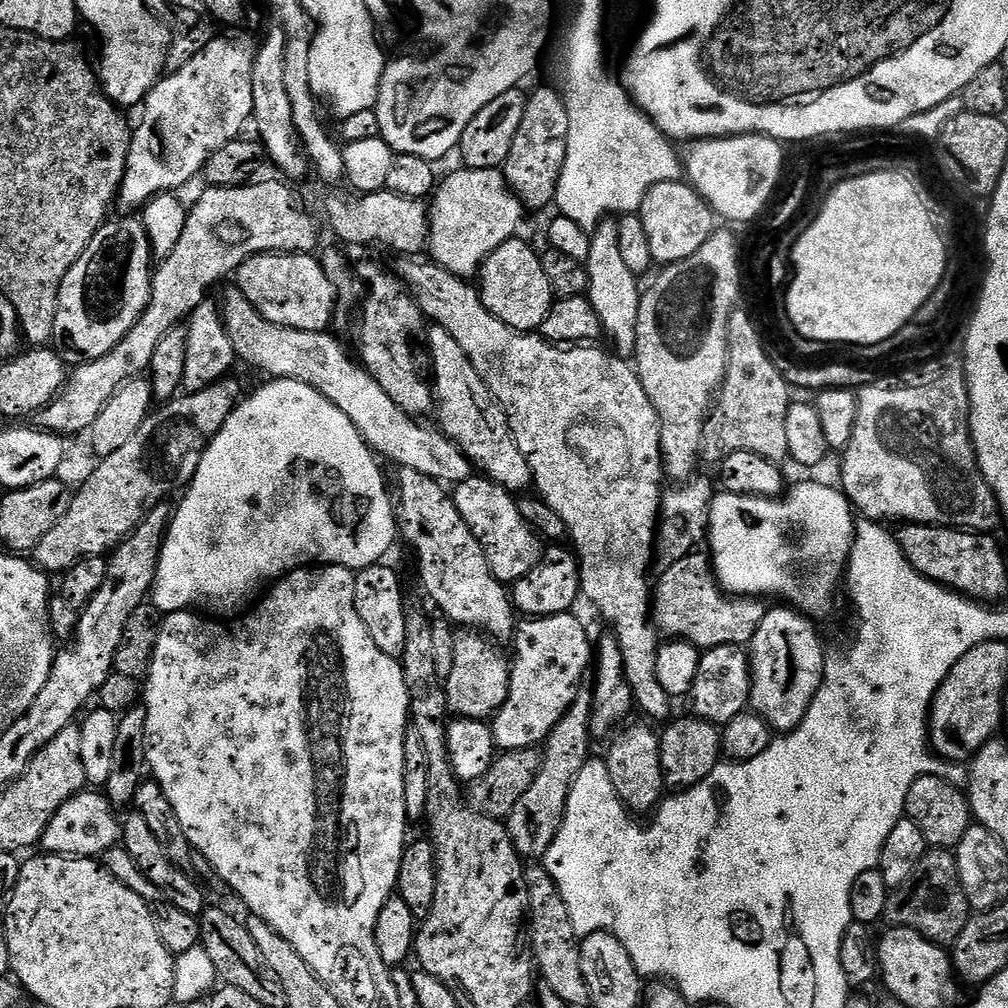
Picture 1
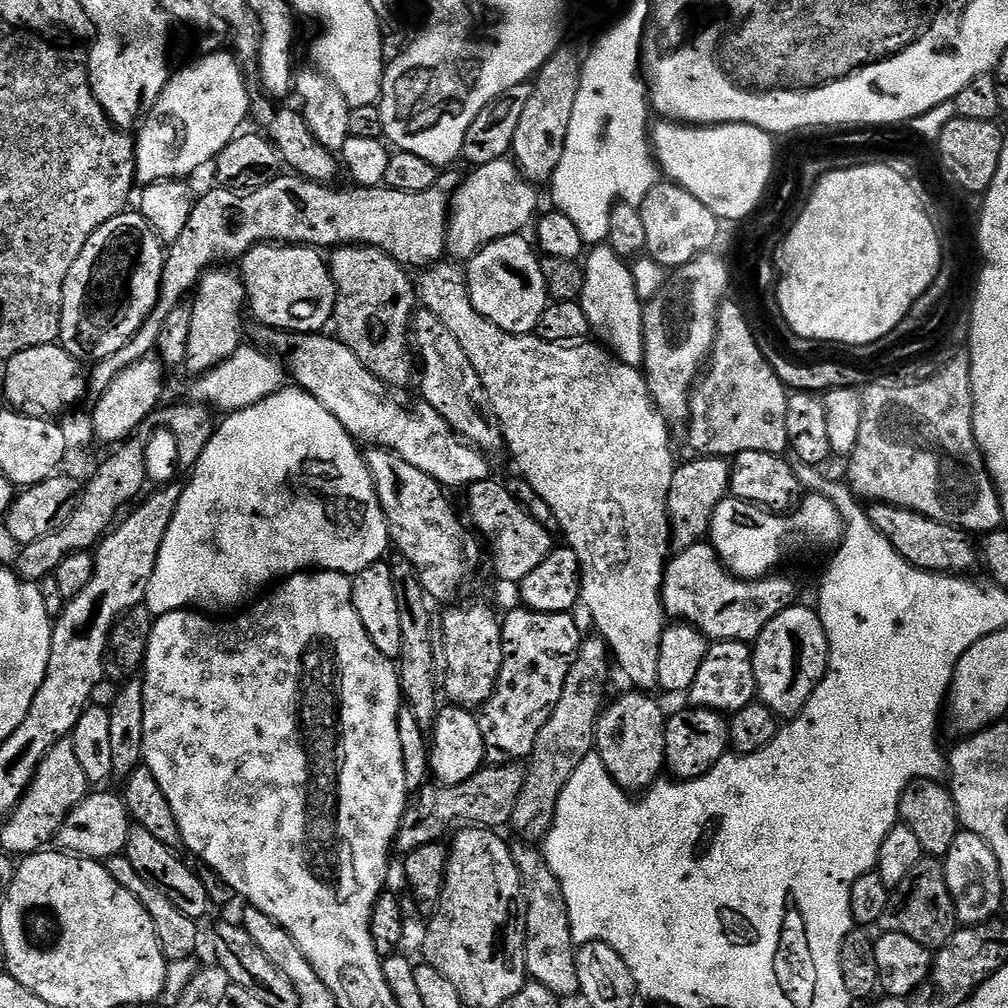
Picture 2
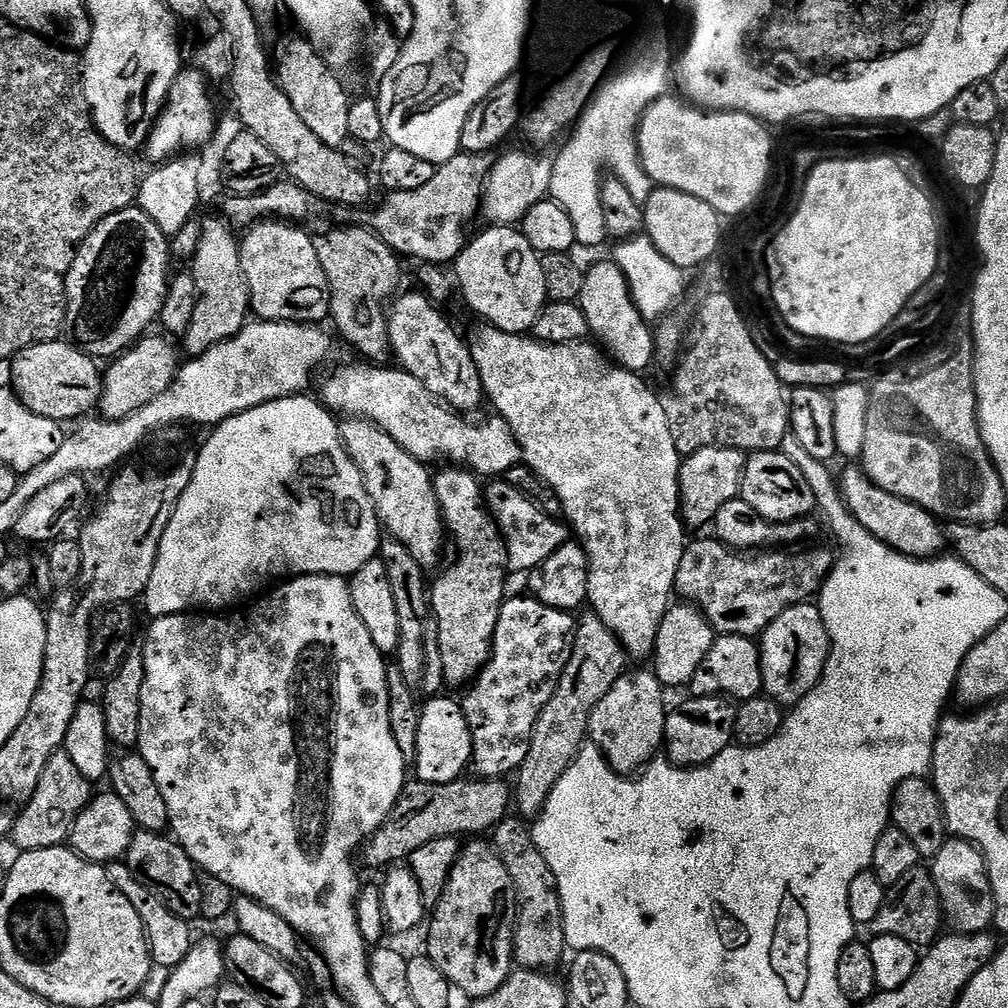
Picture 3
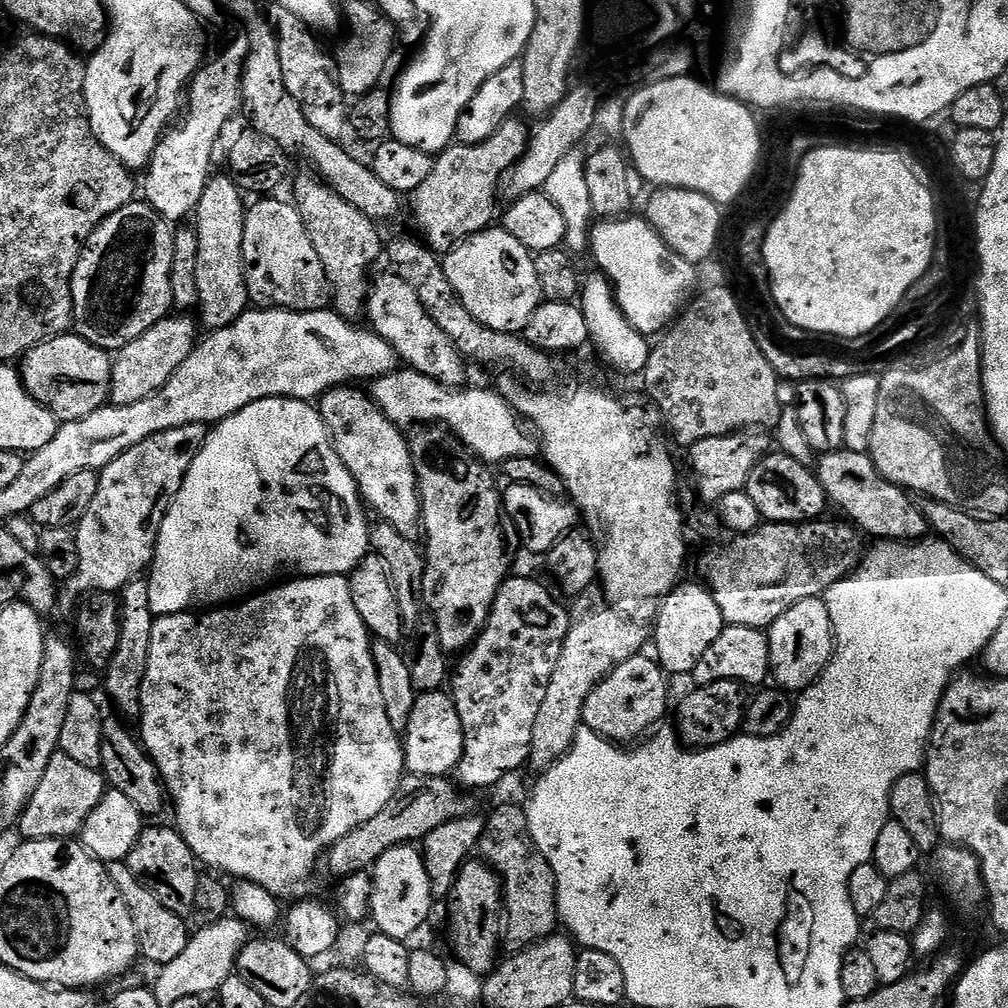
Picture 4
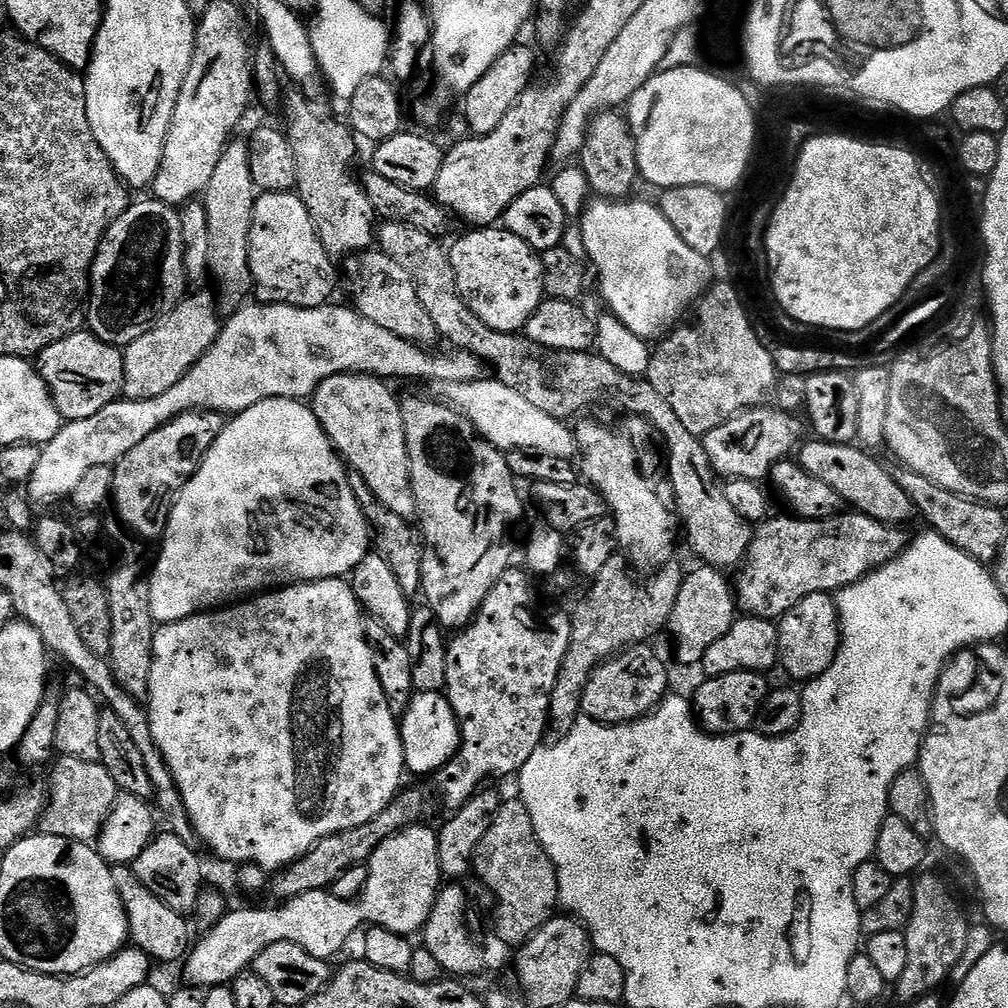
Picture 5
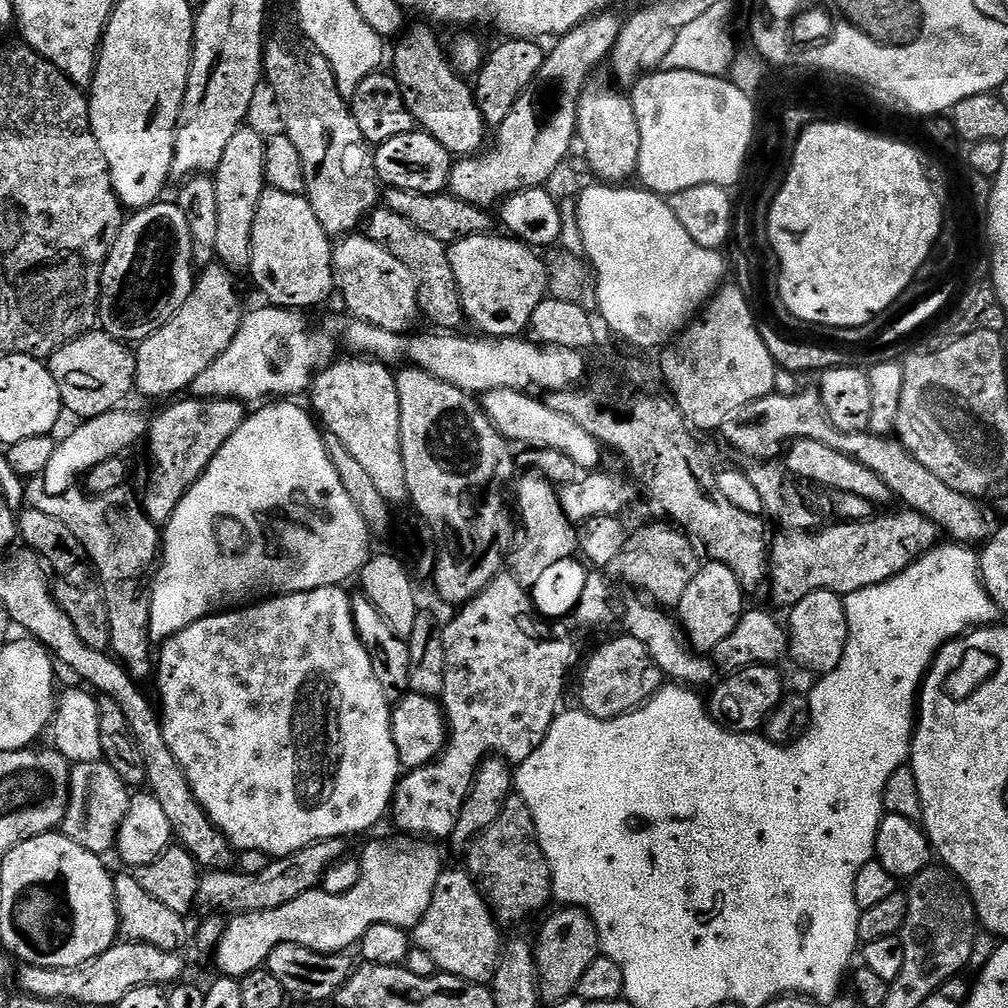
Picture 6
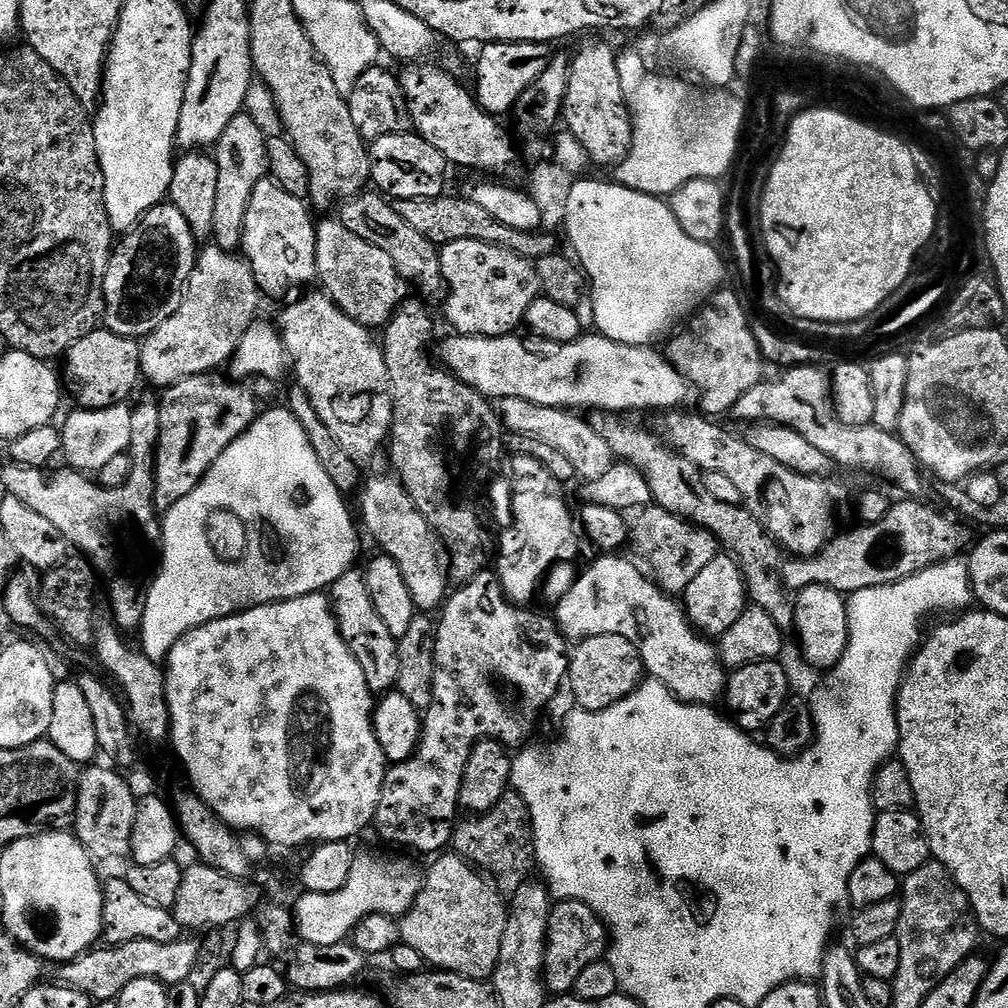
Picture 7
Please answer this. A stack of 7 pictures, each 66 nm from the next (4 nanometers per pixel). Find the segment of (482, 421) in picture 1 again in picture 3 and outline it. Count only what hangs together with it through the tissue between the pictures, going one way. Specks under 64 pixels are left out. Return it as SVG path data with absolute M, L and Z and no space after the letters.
M405 291L397 295L388 309L388 341L392 344L392 352L400 359L397 360L399 367L405 372L414 374L414 378L418 378L418 382L422 382L422 386L426 386L426 390L430 390L430 394L437 400L461 414L472 414L468 412L474 411L480 403L485 403L486 400L482 378L478 374L478 366L472 357L472 349L466 343L465 337L463 340L456 333L455 326L440 313L443 311L433 304L423 291L415 291L408 293Z

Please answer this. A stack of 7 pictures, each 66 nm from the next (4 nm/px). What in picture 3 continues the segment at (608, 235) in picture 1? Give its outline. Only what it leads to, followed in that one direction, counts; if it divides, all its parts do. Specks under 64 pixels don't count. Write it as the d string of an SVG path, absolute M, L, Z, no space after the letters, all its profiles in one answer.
M611 259L604 260L585 271L584 285L578 303L586 314L591 335L597 336L595 339L607 349L611 359L620 367L628 368L634 373L647 373L647 368L656 356L656 337L649 321L636 309L626 278L615 262Z

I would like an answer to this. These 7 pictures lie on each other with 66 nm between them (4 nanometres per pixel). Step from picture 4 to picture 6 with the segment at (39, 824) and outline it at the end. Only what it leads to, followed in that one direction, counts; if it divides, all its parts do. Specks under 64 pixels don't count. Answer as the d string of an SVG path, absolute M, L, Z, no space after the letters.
M108 764L71 765L72 773L68 782L68 808L62 823L63 835L68 836L78 846L97 854L111 853L116 844L120 822L130 799L129 785L124 783Z

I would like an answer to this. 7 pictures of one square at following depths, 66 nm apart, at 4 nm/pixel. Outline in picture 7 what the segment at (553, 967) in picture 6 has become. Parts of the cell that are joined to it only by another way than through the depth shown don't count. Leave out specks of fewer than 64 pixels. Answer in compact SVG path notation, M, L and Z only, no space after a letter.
M577 900L553 903L548 913L548 941L544 944L544 986L552 994L571 993L578 974L590 966L590 962L605 959L610 947L607 927L590 906Z

